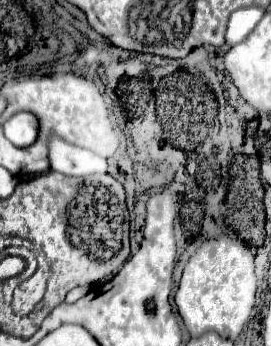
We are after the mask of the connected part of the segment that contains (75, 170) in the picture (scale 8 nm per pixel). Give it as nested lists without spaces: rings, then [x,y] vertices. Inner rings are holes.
[[[56,136],[51,138],[48,146],[51,170],[62,172],[66,176],[88,176],[106,172],[106,160],[102,156],[76,148]]]

